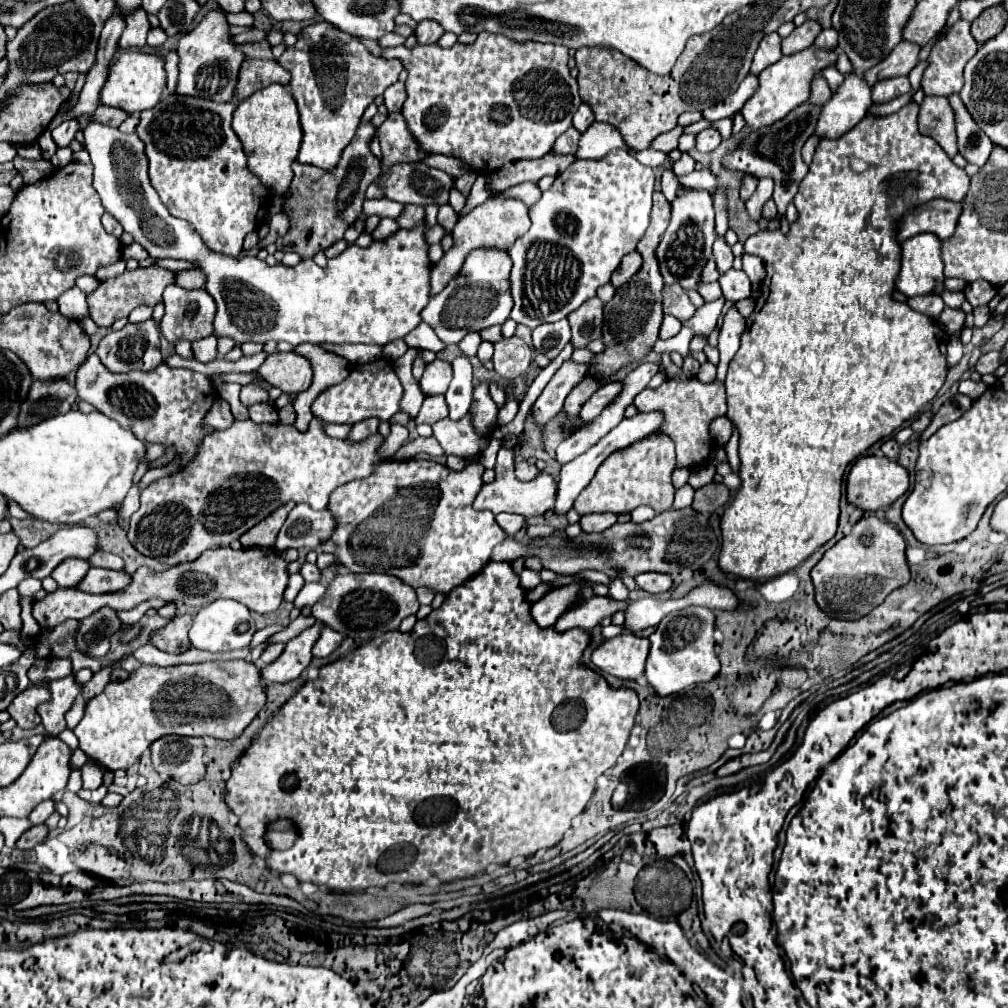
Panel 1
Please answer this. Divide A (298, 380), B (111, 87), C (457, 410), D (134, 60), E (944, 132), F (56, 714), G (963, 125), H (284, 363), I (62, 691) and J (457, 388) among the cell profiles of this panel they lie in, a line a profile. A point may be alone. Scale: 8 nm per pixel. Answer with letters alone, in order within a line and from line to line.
A H
B D
C J
E
F I
G

